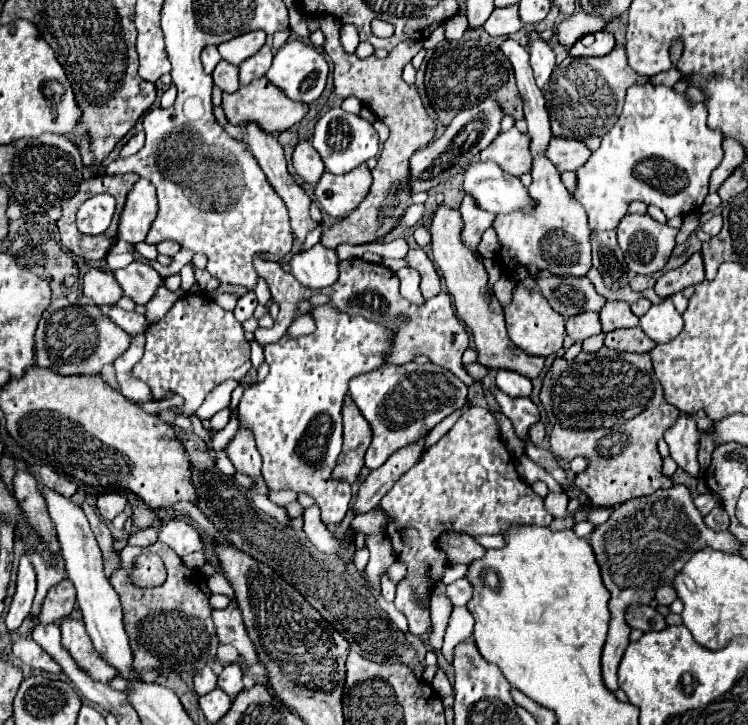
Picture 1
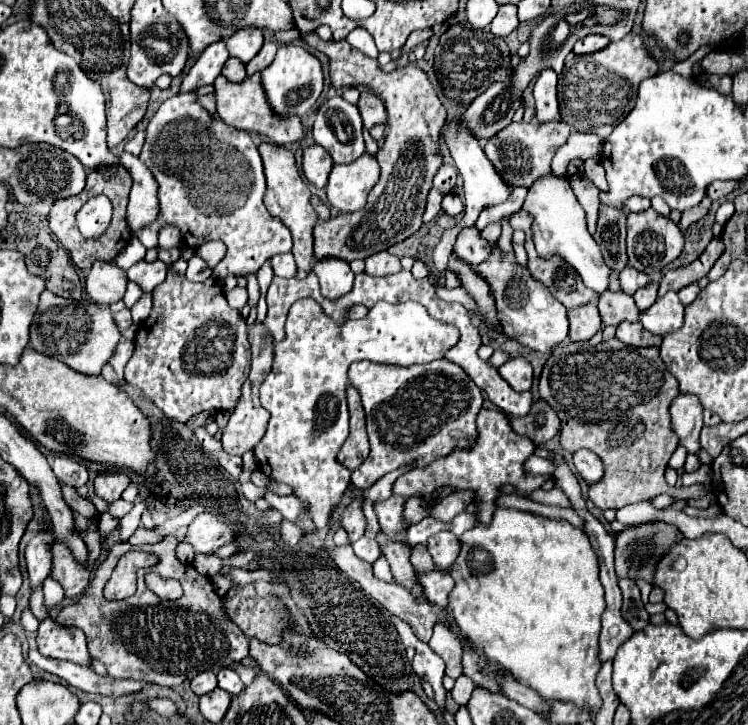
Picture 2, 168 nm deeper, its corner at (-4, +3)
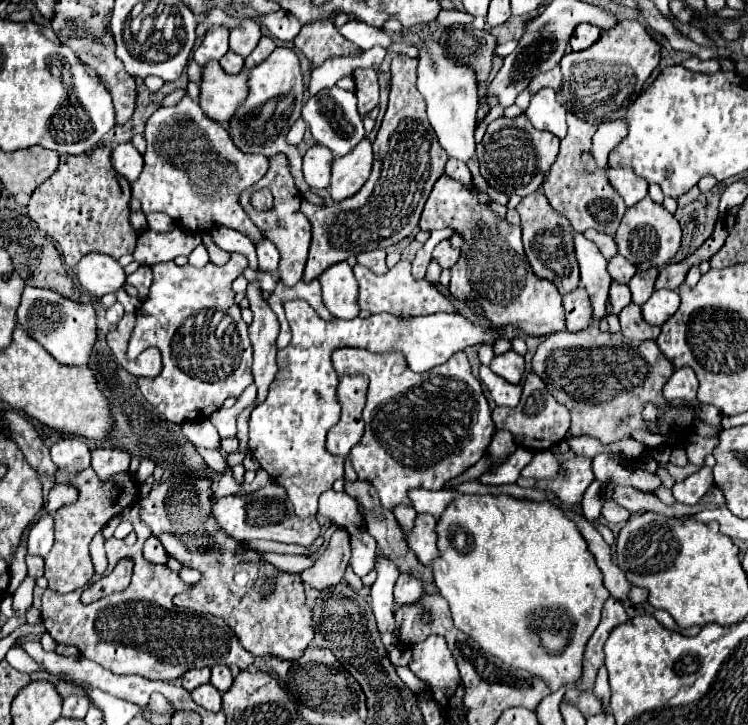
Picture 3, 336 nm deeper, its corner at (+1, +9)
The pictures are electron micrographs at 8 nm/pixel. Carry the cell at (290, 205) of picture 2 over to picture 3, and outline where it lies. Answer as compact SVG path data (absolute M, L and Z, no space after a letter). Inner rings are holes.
M273 155L271 157L271 165L269 171L263 175L263 179L259 183L255 183L253 187L249 187L243 195L241 195L241 205L245 209L245 213L253 219L253 223L267 235L269 241L273 241L281 253L281 263L279 263L279 279L287 285L293 287L301 277L303 277L303 267L307 261L307 251L309 251L309 241L311 241L311 225L307 221L307 217L299 211L301 205L301 195L293 183L293 173L289 171L289 159L285 159L285 155ZM267 187L273 193L273 209L271 211L257 211L251 205L251 193L255 193L257 189Z

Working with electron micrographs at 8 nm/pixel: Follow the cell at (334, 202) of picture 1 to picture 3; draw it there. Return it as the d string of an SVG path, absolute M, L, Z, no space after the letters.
M363 139L351 153L333 159L329 193L335 203L353 197L369 179L373 167L373 151L369 139Z

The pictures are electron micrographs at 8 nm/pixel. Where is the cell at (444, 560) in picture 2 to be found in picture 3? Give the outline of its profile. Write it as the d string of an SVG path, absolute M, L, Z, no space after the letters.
M417 515L413 531L409 535L405 535L409 547L417 553L417 557L423 565L437 559L437 533L433 531L435 525L437 525L435 517Z

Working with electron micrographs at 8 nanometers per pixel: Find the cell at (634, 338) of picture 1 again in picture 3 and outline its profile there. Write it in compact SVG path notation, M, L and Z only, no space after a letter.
M629 303L621 313L619 313L619 321L621 321L621 333L627 339L637 339L637 341L645 341L645 339L657 339L659 335L659 327L649 325L643 317L641 317L641 307L635 303Z

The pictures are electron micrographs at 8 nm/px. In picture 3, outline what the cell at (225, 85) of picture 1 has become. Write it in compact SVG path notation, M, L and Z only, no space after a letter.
M229 51L219 63L221 63L221 67L223 67L227 73L231 73L231 75L237 75L237 73L243 69L243 57L241 57L241 55L235 55L233 51Z

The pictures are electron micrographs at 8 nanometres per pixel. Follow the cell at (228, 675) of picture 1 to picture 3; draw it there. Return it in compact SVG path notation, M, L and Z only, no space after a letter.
M215 665L211 669L211 685L215 685L221 693L225 693L233 685L233 675L227 665Z

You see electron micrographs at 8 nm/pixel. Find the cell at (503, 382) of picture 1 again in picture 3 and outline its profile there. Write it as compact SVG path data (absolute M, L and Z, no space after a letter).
M507 351L503 355L497 355L493 357L491 365L493 373L497 373L499 377L503 377L505 381L509 383L519 383L521 377L523 377L523 371L525 371L525 361L519 353L515 351Z

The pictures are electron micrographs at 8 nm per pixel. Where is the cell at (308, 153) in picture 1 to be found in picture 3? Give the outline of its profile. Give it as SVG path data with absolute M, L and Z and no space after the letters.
M313 145L307 149L307 153L303 155L303 173L311 189L329 187L331 161L333 161L333 153L327 147Z

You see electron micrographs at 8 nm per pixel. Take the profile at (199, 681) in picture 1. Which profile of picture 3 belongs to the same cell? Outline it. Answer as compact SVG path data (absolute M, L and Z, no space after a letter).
M203 667L203 669L191 669L183 675L183 687L187 691L193 691L195 687L203 685L203 683L209 683L209 677L211 677L211 669L209 667Z

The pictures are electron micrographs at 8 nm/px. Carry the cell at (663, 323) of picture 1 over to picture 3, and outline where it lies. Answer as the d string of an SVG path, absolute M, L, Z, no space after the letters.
M669 289L655 291L641 309L649 325L663 325L679 309L679 293Z

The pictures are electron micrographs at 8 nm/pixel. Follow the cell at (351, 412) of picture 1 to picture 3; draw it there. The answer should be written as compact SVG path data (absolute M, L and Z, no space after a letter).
M363 375L341 377L337 387L337 397L341 403L341 421L327 435L329 453L347 457L349 451L361 441L363 435L361 411L365 407L365 391L367 377Z

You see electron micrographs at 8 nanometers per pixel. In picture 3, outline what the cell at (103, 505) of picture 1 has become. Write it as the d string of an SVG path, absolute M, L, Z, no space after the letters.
M93 449L91 467L101 481L111 479L113 475L129 469L129 453L119 449Z

